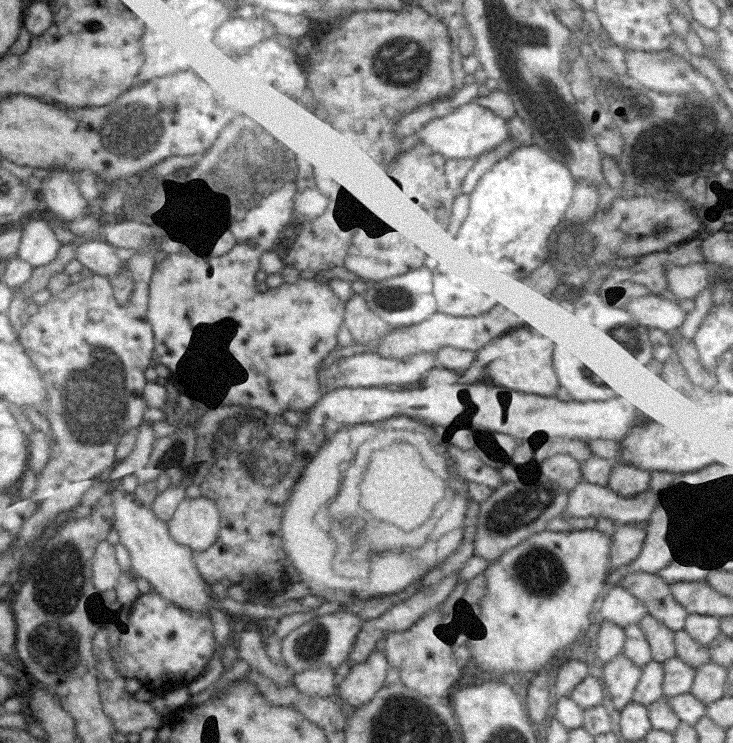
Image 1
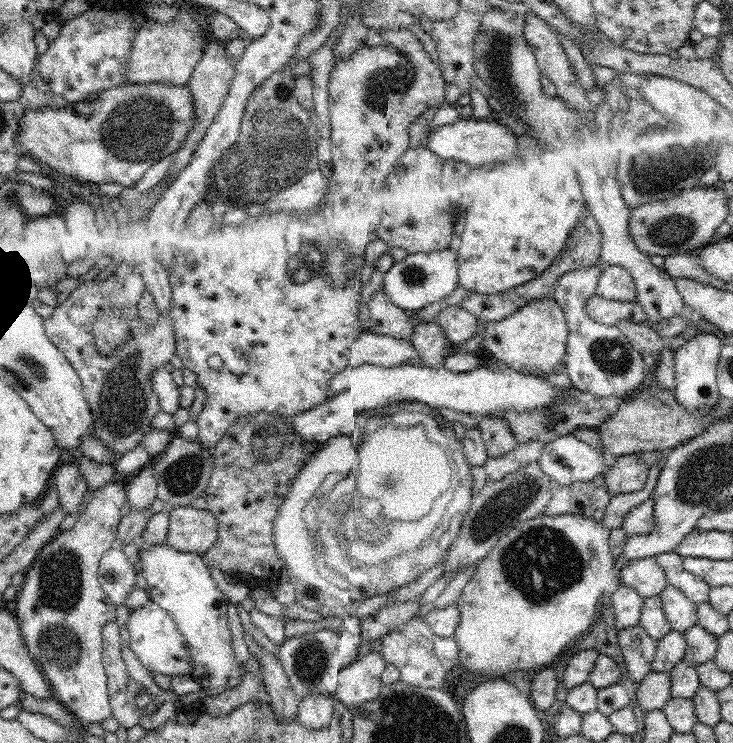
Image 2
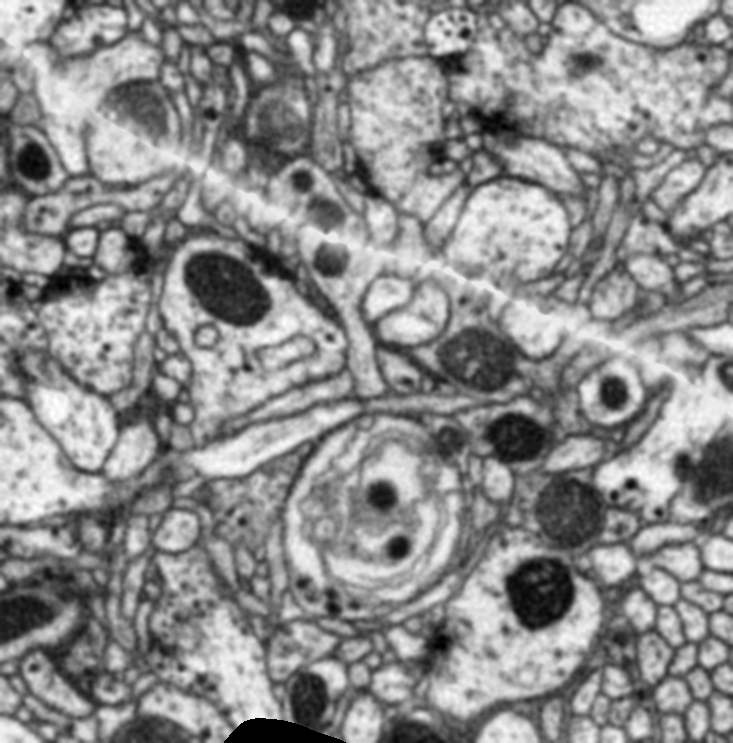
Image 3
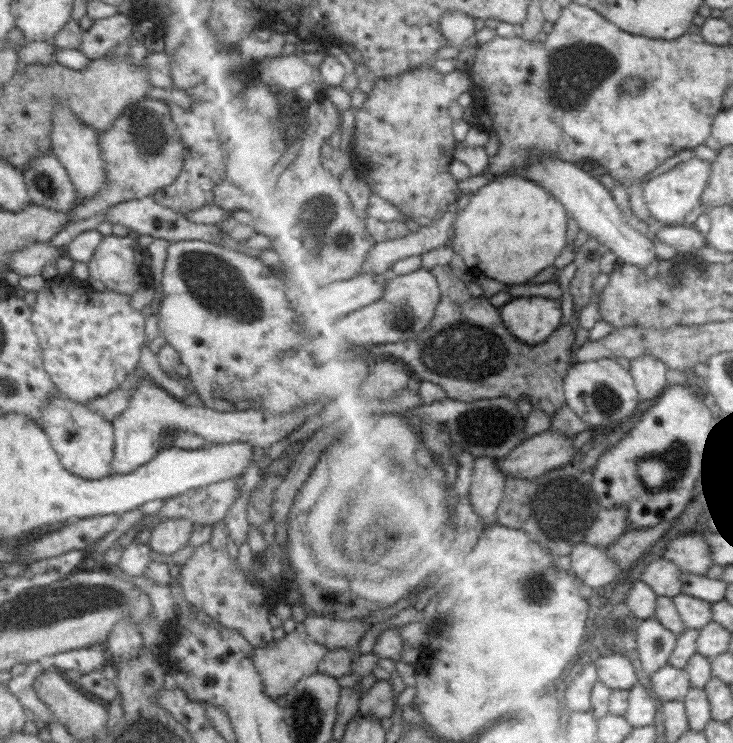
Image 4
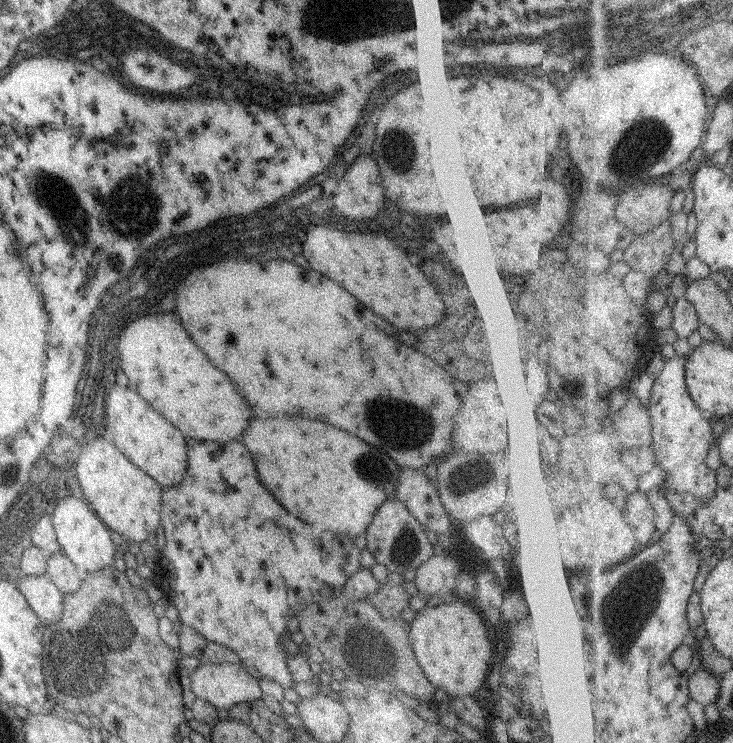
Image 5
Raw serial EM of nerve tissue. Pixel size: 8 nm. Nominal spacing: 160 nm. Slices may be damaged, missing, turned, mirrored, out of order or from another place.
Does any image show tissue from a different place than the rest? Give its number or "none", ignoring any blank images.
5

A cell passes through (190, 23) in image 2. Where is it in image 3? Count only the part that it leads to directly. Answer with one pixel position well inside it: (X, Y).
(132, 59)

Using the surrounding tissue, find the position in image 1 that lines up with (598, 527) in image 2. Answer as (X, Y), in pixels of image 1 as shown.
(593, 546)

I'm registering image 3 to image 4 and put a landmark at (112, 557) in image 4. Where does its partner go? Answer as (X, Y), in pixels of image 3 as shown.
(114, 555)

